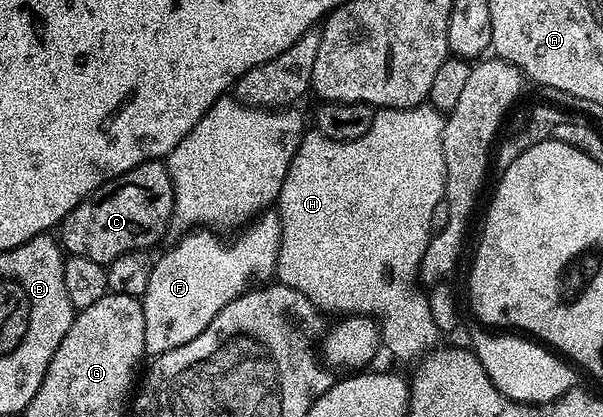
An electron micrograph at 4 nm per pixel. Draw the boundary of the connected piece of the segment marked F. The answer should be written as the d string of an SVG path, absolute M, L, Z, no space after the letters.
M269 208L252 219L247 228L241 229L237 238L227 242L219 238L219 233L208 228L196 228L185 233L181 242L176 242L161 258L157 257L152 264L150 284L142 296L146 332L144 333L144 349L149 355L165 354L182 344L190 344L198 332L202 332L226 308L230 300L242 296L253 285L252 277L268 280L276 273L278 248L280 247L280 216L275 209Z

